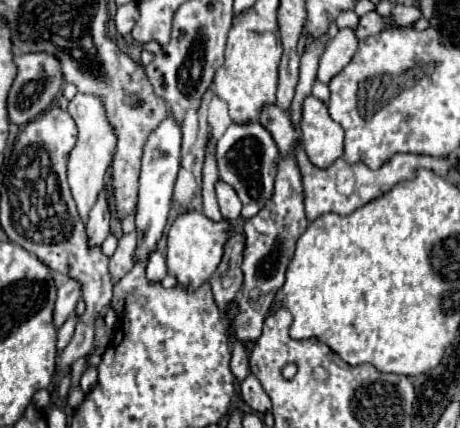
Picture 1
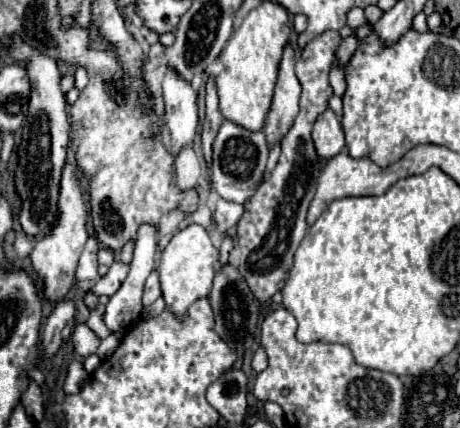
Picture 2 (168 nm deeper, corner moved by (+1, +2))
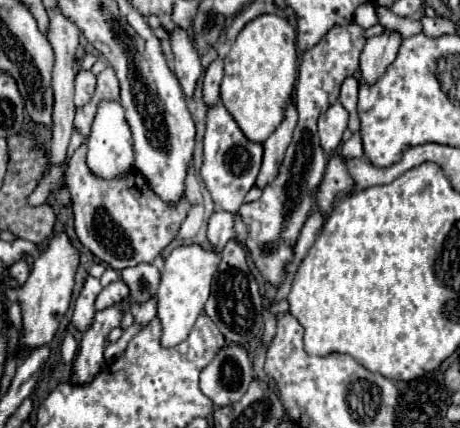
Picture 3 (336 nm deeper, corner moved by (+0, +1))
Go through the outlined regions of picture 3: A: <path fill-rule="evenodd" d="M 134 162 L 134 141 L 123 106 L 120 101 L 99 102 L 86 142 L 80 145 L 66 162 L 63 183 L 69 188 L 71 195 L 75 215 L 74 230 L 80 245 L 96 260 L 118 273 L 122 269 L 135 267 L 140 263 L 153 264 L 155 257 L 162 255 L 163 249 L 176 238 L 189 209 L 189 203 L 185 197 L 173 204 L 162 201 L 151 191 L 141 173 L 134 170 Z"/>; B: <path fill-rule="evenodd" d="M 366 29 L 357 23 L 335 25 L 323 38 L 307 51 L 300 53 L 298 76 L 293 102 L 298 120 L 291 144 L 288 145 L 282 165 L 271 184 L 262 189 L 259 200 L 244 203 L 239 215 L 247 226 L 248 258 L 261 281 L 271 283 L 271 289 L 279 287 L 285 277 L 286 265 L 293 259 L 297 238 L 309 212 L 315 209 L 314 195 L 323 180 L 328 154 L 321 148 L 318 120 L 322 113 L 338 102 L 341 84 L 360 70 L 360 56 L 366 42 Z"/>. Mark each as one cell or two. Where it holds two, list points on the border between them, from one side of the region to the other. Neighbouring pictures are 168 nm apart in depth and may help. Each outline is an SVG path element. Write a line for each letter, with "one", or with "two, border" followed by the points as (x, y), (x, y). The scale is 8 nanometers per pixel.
A: two, border (85, 143), (86, 166), (96, 176), (109, 179), (133, 171)
B: one

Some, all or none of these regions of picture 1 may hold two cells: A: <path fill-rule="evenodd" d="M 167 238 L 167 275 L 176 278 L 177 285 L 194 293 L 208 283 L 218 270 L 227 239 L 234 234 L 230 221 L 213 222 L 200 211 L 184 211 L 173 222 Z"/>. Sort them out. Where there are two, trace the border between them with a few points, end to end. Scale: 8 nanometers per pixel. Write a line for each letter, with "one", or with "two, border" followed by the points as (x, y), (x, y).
A: one

